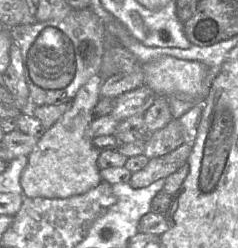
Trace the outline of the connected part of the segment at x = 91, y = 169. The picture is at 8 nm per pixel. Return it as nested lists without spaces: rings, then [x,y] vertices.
[[[99,74],[92,76],[79,89],[70,110],[38,140],[28,155],[27,165],[20,178],[24,197],[63,199],[84,194],[102,182],[97,164],[100,151],[88,136],[88,129],[94,120],[94,108],[101,98],[100,87],[103,81]]]

